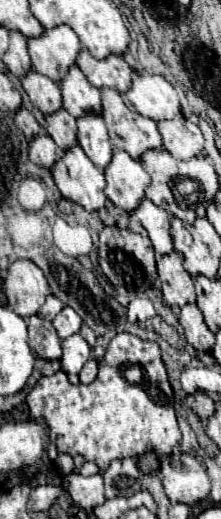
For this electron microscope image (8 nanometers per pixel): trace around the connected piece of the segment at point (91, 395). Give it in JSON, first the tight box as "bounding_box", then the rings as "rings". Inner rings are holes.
{"bounding_box":[27,332,181,470],"rings":[[[121,332],[121,334],[117,334],[117,338],[113,338],[103,360],[99,362],[99,374],[91,384],[73,386],[67,380],[67,374],[63,370],[59,370],[53,376],[39,378],[39,382],[27,396],[31,418],[45,420],[45,424],[49,426],[49,440],[57,446],[57,450],[71,454],[71,456],[75,456],[75,452],[77,452],[85,460],[95,462],[99,466],[99,470],[105,470],[113,460],[121,460],[127,456],[135,458],[147,450],[153,450],[159,456],[171,454],[173,448],[179,446],[179,442],[181,442],[181,430],[177,426],[177,418],[175,418],[171,400],[173,400],[173,390],[167,380],[167,372],[165,372],[165,366],[161,360],[159,346],[155,342],[141,340],[127,332]],[[131,366],[141,368],[139,382],[127,380],[125,372]]]}

